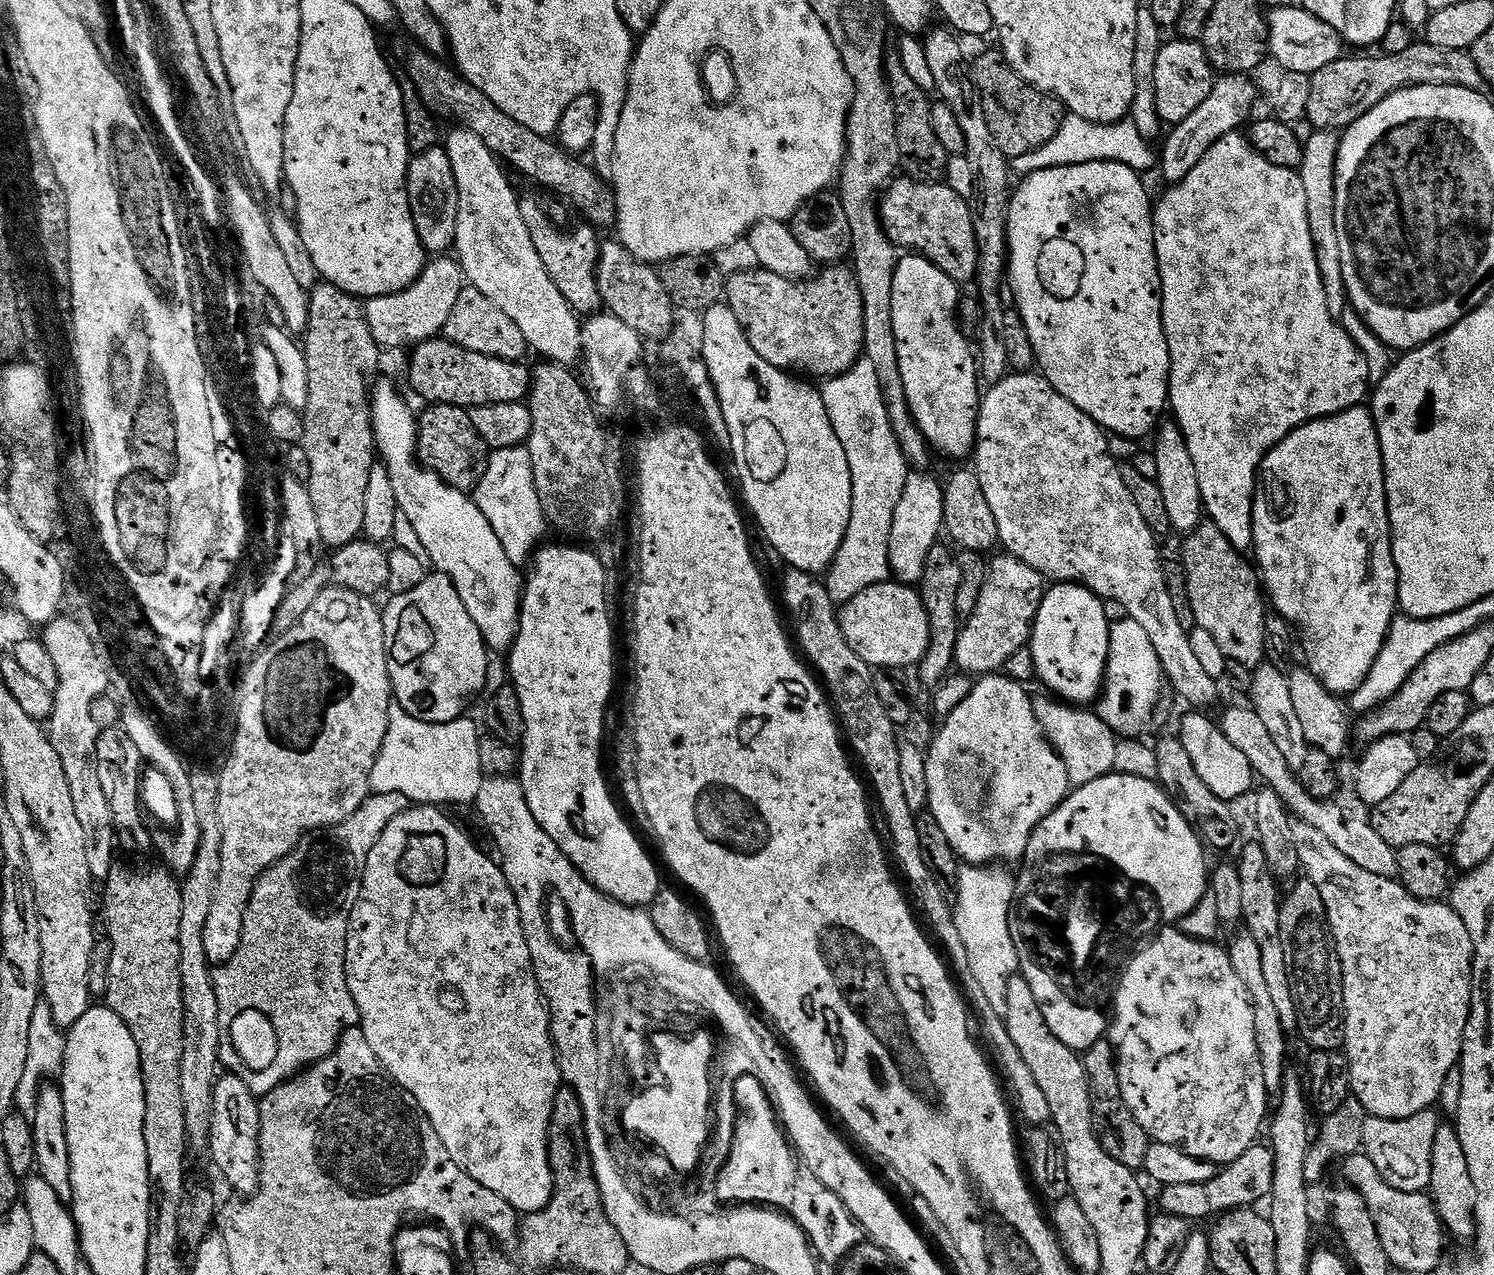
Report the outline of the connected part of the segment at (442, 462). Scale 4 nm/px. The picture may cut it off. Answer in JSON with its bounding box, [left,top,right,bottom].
[416,404,490,493]

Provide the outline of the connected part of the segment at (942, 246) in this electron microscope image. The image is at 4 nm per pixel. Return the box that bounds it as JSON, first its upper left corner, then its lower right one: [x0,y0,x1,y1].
[878,178,978,285]

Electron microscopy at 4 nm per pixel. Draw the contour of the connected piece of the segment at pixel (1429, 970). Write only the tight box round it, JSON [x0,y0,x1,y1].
[1290,819,1474,1118]

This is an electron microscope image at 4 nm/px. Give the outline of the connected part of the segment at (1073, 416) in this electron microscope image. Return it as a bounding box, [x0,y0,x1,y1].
[974,372,1221,709]

